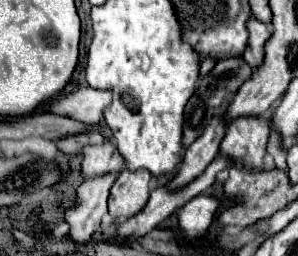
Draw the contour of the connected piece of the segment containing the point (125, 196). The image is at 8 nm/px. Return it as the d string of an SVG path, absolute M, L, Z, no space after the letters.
M124 169L120 177L114 181L108 197L108 211L118 219L134 217L146 205L150 197L150 179L152 175L144 169L128 171Z

